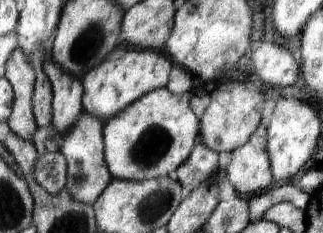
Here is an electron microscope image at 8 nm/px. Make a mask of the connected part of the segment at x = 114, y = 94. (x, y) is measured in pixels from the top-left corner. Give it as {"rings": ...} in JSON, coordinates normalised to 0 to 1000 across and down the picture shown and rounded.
{"rings":[[[384,206],[368,232],[328,266],[313,266],[260,322],[254,361],[260,464],[328,524],[378,481],[390,455],[471,386],[498,382],[520,361],[526,258],[502,240],[505,219]]]}

